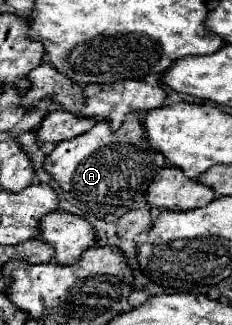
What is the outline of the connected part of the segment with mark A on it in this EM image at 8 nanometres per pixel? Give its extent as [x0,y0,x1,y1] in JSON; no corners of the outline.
[44,119,166,221]

